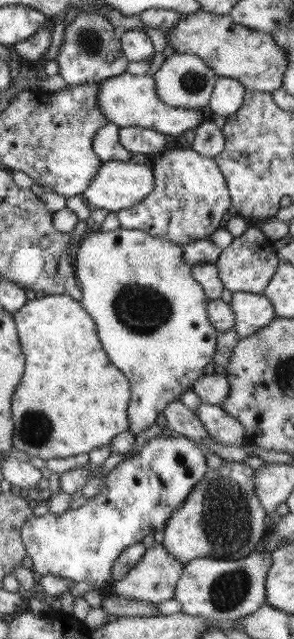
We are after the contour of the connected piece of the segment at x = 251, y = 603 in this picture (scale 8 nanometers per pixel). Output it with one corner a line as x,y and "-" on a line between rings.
263,545
259,550
250,553
243,559
236,561
218,560
210,558
197,558
185,565
178,583
174,597
182,604
182,612
210,618
215,620
238,620
254,611
258,611
266,603
266,575
272,564
272,551

